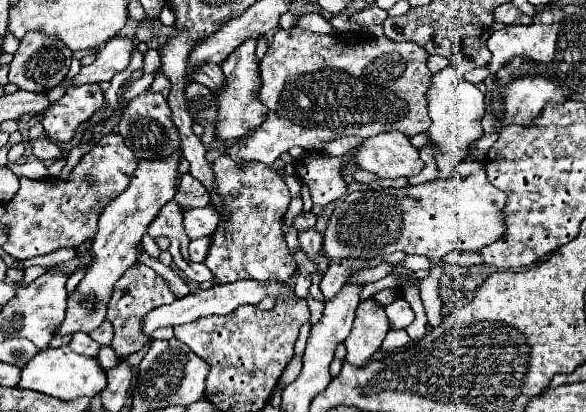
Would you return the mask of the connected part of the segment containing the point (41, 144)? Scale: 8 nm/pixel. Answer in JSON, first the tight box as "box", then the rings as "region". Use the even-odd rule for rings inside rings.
{"box":[30,137,66,159],"region":[[[46,137],[36,139],[30,145],[32,145],[32,151],[34,151],[34,155],[38,159],[66,159],[62,149],[56,143],[52,143],[50,139],[46,139]]]}

